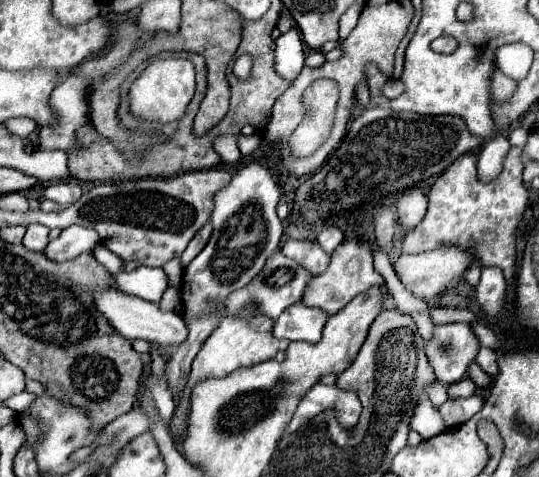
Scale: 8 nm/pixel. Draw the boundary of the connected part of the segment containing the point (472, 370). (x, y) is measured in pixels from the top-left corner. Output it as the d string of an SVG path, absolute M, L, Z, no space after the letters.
M473 360L471 364L469 364L469 368L467 368L467 376L479 386L479 388L483 388L483 386L487 386L489 382L491 382L491 378L489 378L489 374L485 374L479 366L477 366L477 362Z

